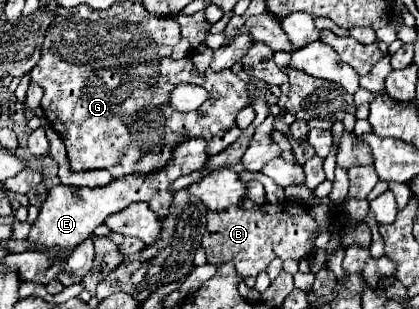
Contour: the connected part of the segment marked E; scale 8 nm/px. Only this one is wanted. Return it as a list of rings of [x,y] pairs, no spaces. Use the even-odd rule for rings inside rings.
[[[194,137],[194,139],[180,143],[174,149],[172,159],[160,171],[138,173],[138,175],[132,173],[132,175],[114,179],[104,187],[94,187],[94,189],[90,189],[90,187],[70,189],[66,185],[56,185],[56,187],[50,189],[50,193],[48,193],[42,209],[40,209],[40,215],[30,229],[28,241],[40,245],[38,251],[44,251],[44,253],[70,251],[74,245],[88,239],[92,235],[92,231],[98,225],[102,225],[108,215],[122,211],[130,203],[138,203],[138,201],[146,201],[150,205],[150,209],[156,213],[158,219],[166,219],[168,209],[174,201],[174,191],[170,189],[172,183],[182,175],[190,175],[190,173],[198,171],[206,161],[208,161],[208,143],[206,143],[206,139]]]

